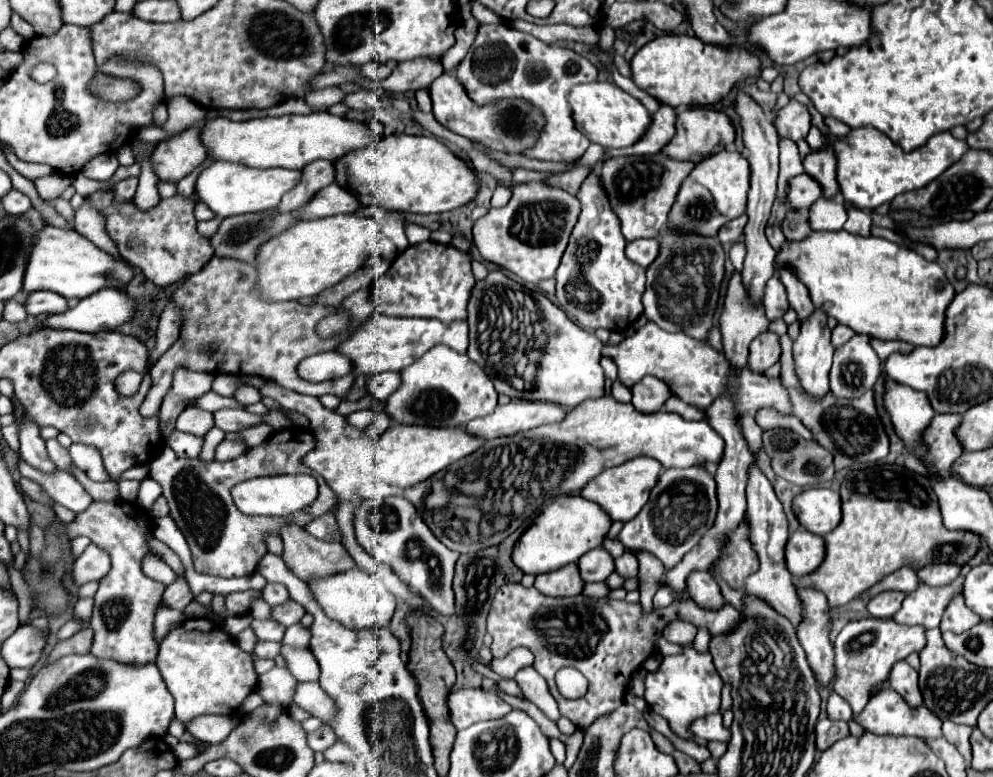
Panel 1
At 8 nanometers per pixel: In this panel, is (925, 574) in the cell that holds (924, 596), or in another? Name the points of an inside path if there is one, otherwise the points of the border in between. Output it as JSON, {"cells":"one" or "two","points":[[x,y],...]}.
{"cells":"two","points":[[921,584],[930,586],[932,588],[939,588],[951,584],[960,575]]}

